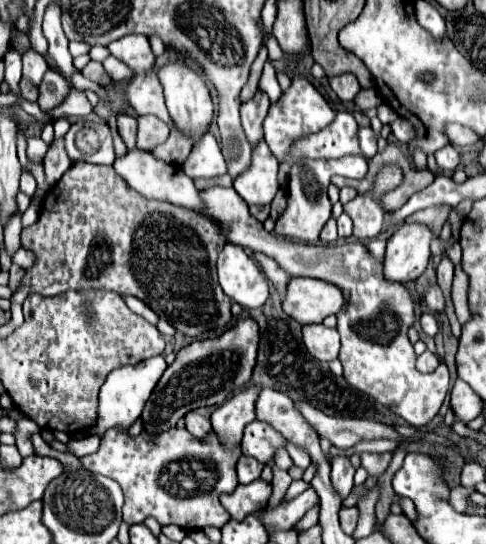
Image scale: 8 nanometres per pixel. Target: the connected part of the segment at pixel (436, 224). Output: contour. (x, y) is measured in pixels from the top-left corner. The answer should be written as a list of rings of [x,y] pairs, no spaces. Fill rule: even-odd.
[[[427,207],[427,209],[421,209],[417,213],[413,213],[409,219],[405,219],[405,223],[423,223],[423,225],[429,225],[435,233],[441,233],[441,227],[443,223],[447,221],[449,213],[451,213],[453,207]]]

